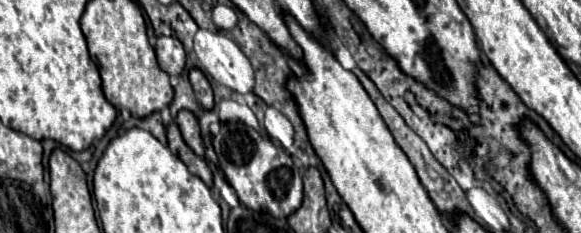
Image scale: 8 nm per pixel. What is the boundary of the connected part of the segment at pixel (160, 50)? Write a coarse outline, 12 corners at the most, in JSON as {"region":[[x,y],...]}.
{"region":[[157,37],[157,63],[167,75],[181,75],[185,51],[175,37]]}

